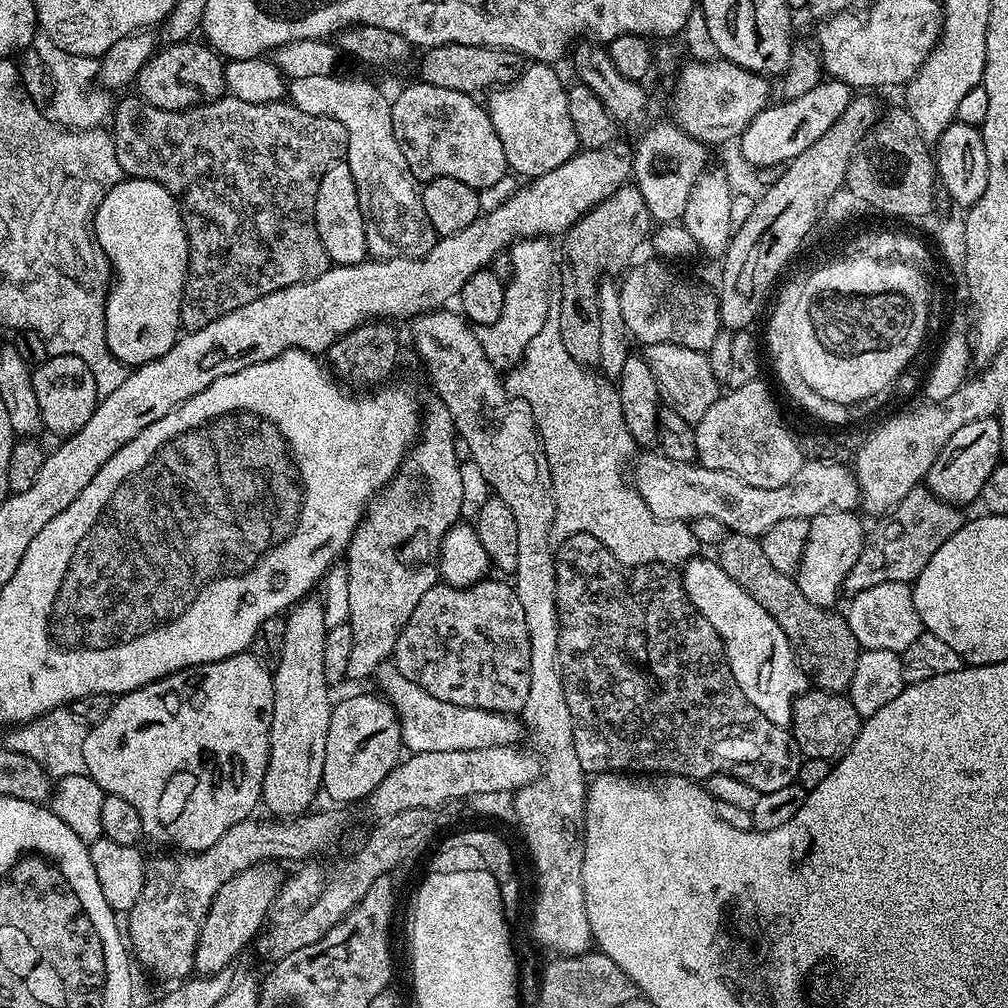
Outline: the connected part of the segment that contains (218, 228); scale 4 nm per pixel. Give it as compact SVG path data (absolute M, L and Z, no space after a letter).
M225 94L219 100L209 104L199 104L186 108L183 112L162 110L158 106L150 106L146 101L133 98L124 100L113 107L110 112L110 131L114 142L114 154L118 158L118 166L122 166L125 177L137 180L153 180L158 182L180 204L180 213L188 235L188 277L184 283L184 301L180 307L180 326L184 332L202 330L202 326L210 326L218 318L262 298L266 294L274 294L274 290L282 290L286 286L301 284L322 275L330 267L326 250L322 246L322 238L318 238L316 225L316 199L318 186L322 182L322 174L330 170L330 166L341 163L347 150L346 129L334 118L316 117L303 113L291 102L275 104L255 104L242 102L237 96Z

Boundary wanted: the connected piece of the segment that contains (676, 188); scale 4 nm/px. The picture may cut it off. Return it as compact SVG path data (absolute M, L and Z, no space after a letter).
M675 122L656 124L640 136L632 157L634 185L645 198L653 221L672 222L683 217L690 190L694 190L696 179L703 176L708 164L709 149L686 134Z

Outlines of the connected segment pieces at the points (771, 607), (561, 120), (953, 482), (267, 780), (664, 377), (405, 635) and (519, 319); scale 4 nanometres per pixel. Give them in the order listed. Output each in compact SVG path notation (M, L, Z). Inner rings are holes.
M737 532L725 535L718 545L718 551L718 563L722 570L726 570L726 574L730 574L730 578L734 578L734 582L738 582L738 586L742 586L750 598L757 600L771 614L774 622L778 622L778 626L782 626L782 634L786 634L796 661L809 681L821 692L847 693L862 651L847 619L832 608L823 608L810 602L810 598L798 590L795 579L778 570L766 558L757 537Z
M539 62L529 65L513 82L497 87L486 100L488 117L494 122L494 130L498 130L498 138L502 138L508 167L520 178L546 174L562 166L580 148L574 122L570 122L568 88L560 81L557 69Z
M996 416L978 418L978 422L969 422L957 430L954 438L942 446L934 466L930 466L926 477L926 487L939 500L948 504L965 506L976 504L980 498L982 486L986 486L986 478L995 470L1002 460L1002 430Z
M305 598L293 604L286 616L286 638L282 642L282 658L274 666L274 710L270 726L270 750L260 791L263 807L268 807L276 818L303 816L313 807L312 799L324 780L324 763L328 760L328 731L332 728L332 700L328 697L330 685L322 671L323 650L329 627L324 613L323 599Z
M662 342L647 345L642 355L654 374L661 401L679 417L691 422L700 420L702 414L706 414L706 410L710 410L710 406L714 406L714 402L722 395L721 381L714 378L714 370L710 370L710 362L705 353Z
M485 578L469 588L437 582L422 594L410 622L402 626L398 642L390 657L402 678L410 678L414 686L422 686L426 694L454 702L454 706L474 706L505 714L523 713L526 694L530 694L530 634L526 628L526 613L511 583Z
M525 237L515 241L509 249L512 277L505 283L502 315L493 324L481 324L476 328L478 342L482 342L482 350L491 358L493 364L511 370L524 359L524 352L530 346L534 334L542 330L549 320L550 294L554 292L556 274L556 252L547 237Z

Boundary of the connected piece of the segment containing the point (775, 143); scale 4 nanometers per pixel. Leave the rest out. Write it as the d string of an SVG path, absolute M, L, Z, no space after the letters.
M830 78L821 81L802 98L779 102L776 106L769 105L754 118L740 137L738 145L740 144L743 156L759 168L787 163L808 146L812 146L818 138L822 138L826 130L830 130L830 126L846 110L851 97L852 90L848 84Z

